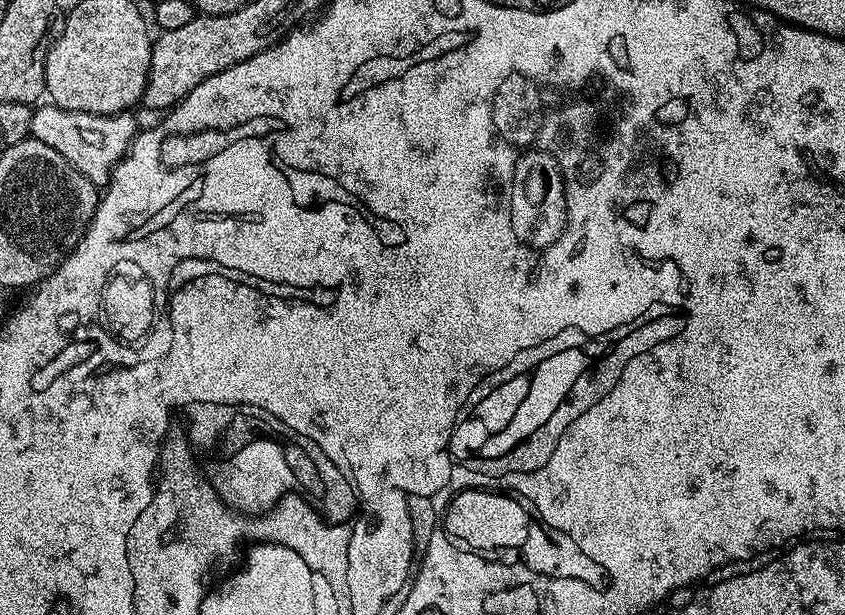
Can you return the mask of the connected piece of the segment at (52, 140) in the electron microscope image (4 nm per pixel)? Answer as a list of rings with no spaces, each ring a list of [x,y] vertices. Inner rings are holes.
[[[55,106],[47,107],[37,107],[33,111],[31,139],[46,142],[50,150],[58,150],[58,154],[62,154],[70,166],[90,178],[92,184],[107,185],[116,161],[124,157],[138,131],[133,113],[127,111],[117,112],[115,116],[99,116],[89,112],[71,112]]]

